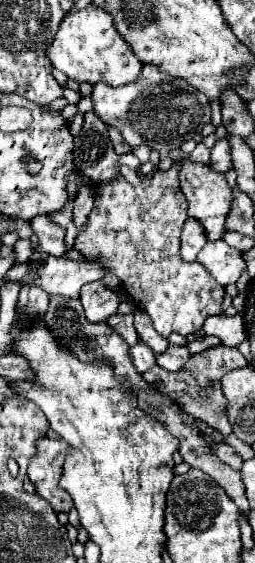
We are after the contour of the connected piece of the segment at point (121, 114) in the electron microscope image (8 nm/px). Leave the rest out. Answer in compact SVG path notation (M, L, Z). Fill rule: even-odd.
M143 64L143 74L125 86L113 88L103 82L95 84L91 90L93 114L107 126L117 128L129 146L147 144L161 154L163 162L173 162L167 152L191 140L205 124L211 122L209 98L191 88L187 80L175 80L173 76L163 76L155 64Z

